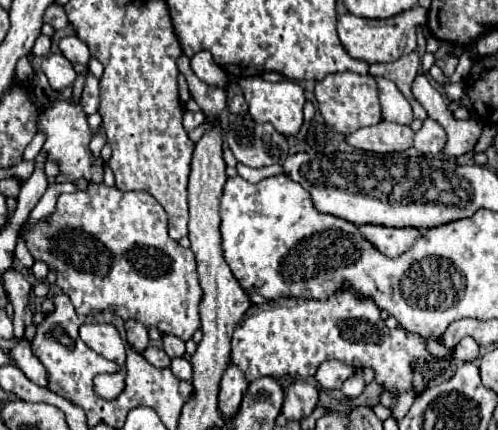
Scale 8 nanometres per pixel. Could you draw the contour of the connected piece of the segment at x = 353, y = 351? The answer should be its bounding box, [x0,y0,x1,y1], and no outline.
[233,290,453,394]

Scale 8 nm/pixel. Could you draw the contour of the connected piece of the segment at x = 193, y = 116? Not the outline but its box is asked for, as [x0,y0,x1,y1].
[183,110,205,132]

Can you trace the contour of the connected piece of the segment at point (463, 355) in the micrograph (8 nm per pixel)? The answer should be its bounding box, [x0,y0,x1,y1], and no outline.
[453,336,479,362]

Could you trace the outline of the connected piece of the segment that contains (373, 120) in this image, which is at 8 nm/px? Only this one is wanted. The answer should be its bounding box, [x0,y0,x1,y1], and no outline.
[314,72,381,134]

